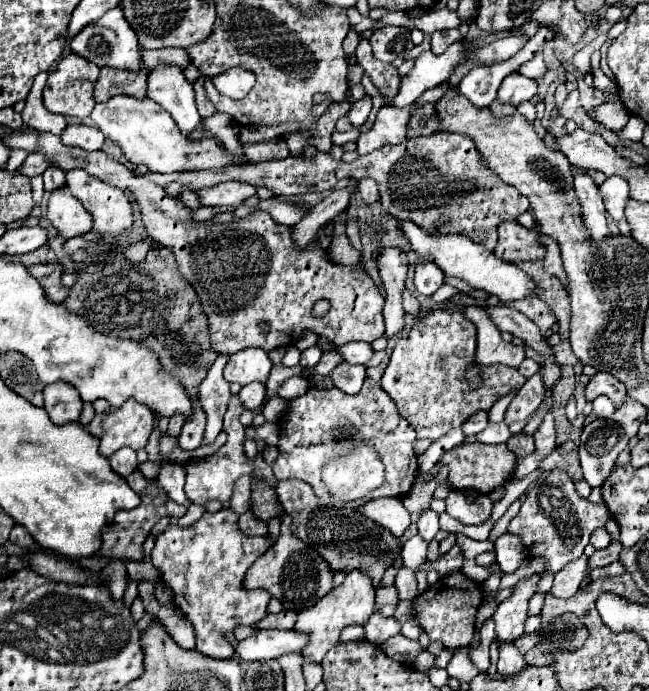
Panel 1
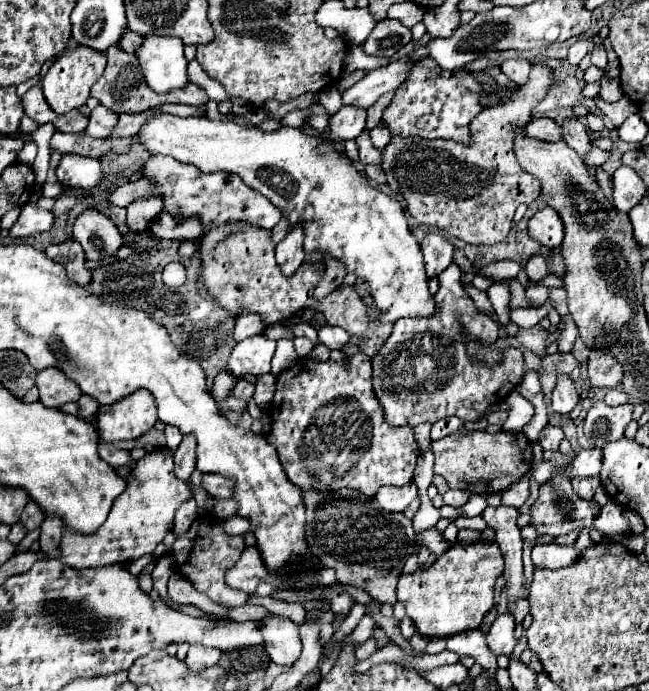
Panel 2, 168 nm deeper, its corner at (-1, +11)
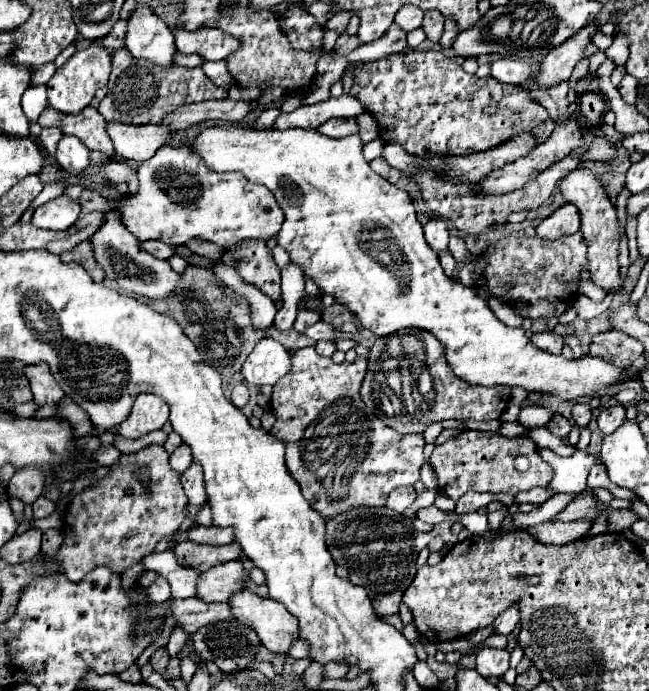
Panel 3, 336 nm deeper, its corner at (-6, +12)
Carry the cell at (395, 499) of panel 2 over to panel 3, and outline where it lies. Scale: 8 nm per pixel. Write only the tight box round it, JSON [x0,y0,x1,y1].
[386,486,416,514]

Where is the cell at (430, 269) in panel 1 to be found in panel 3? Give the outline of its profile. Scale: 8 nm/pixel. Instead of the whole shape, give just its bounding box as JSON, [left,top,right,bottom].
[424,220,448,254]

